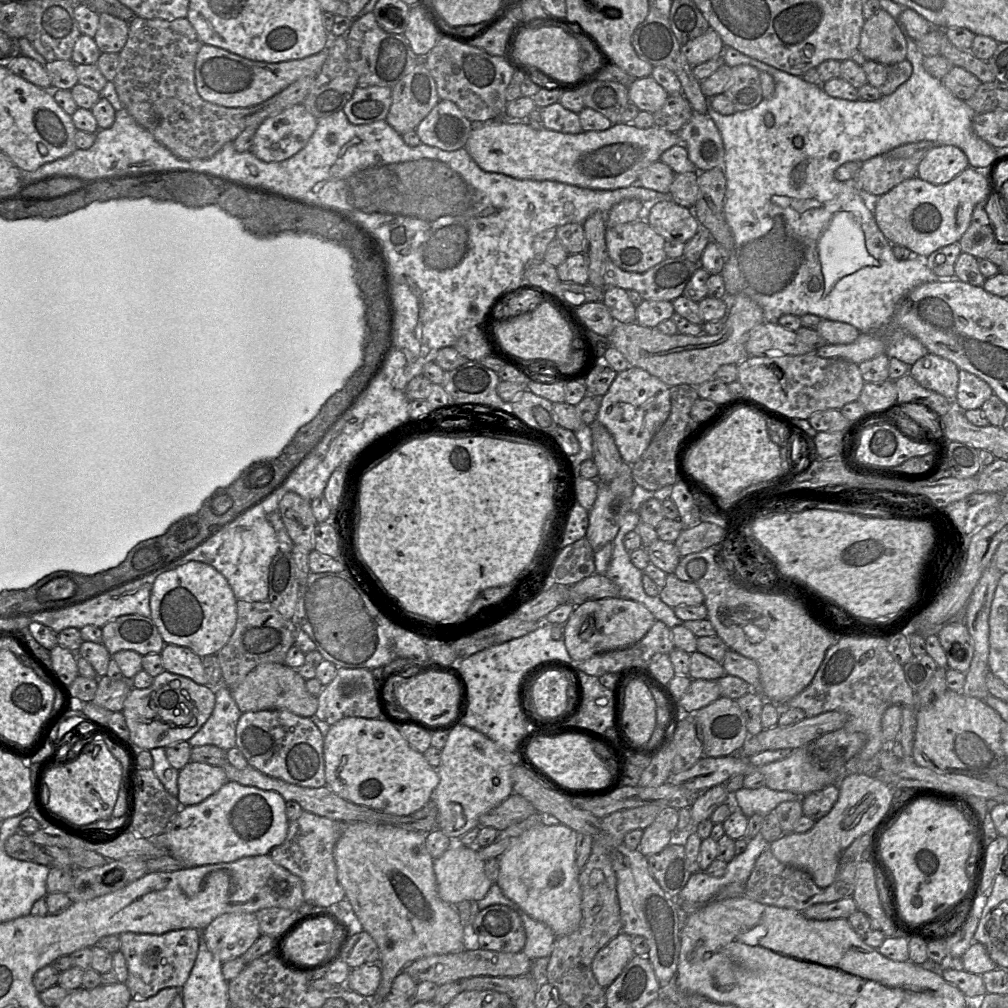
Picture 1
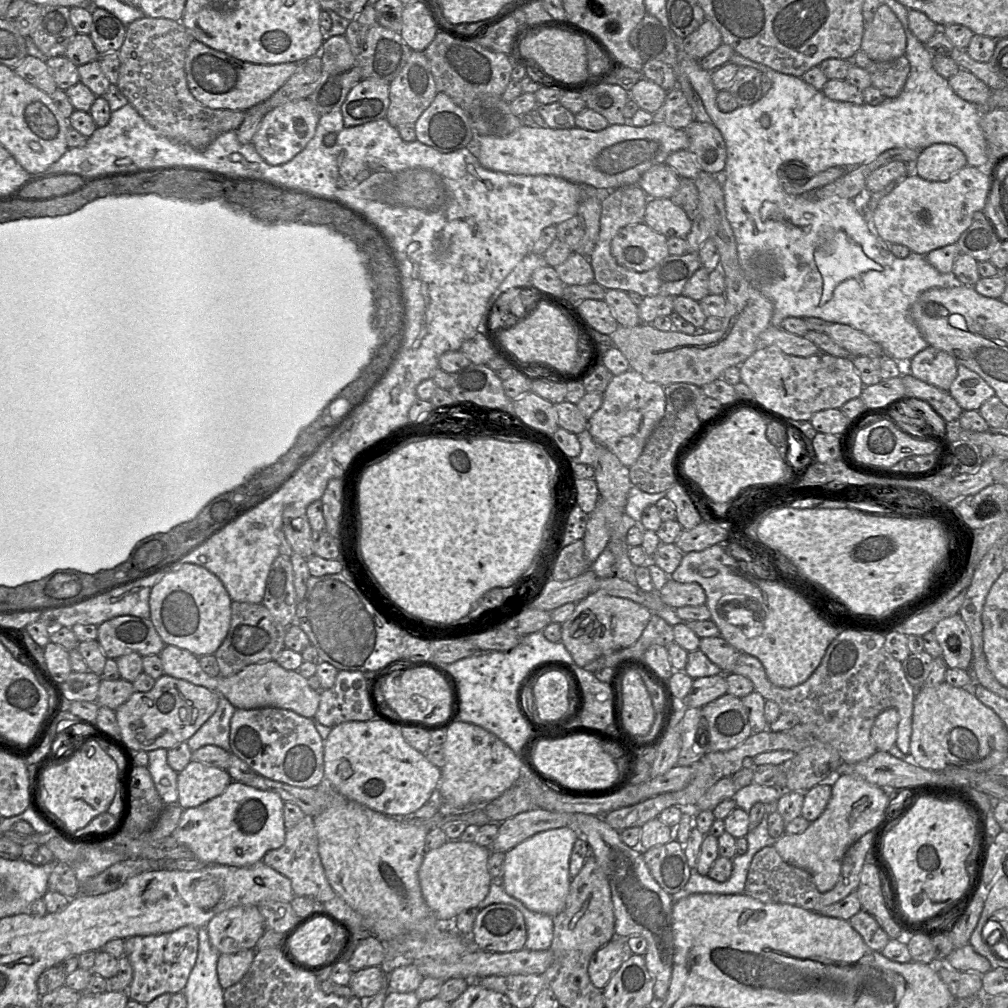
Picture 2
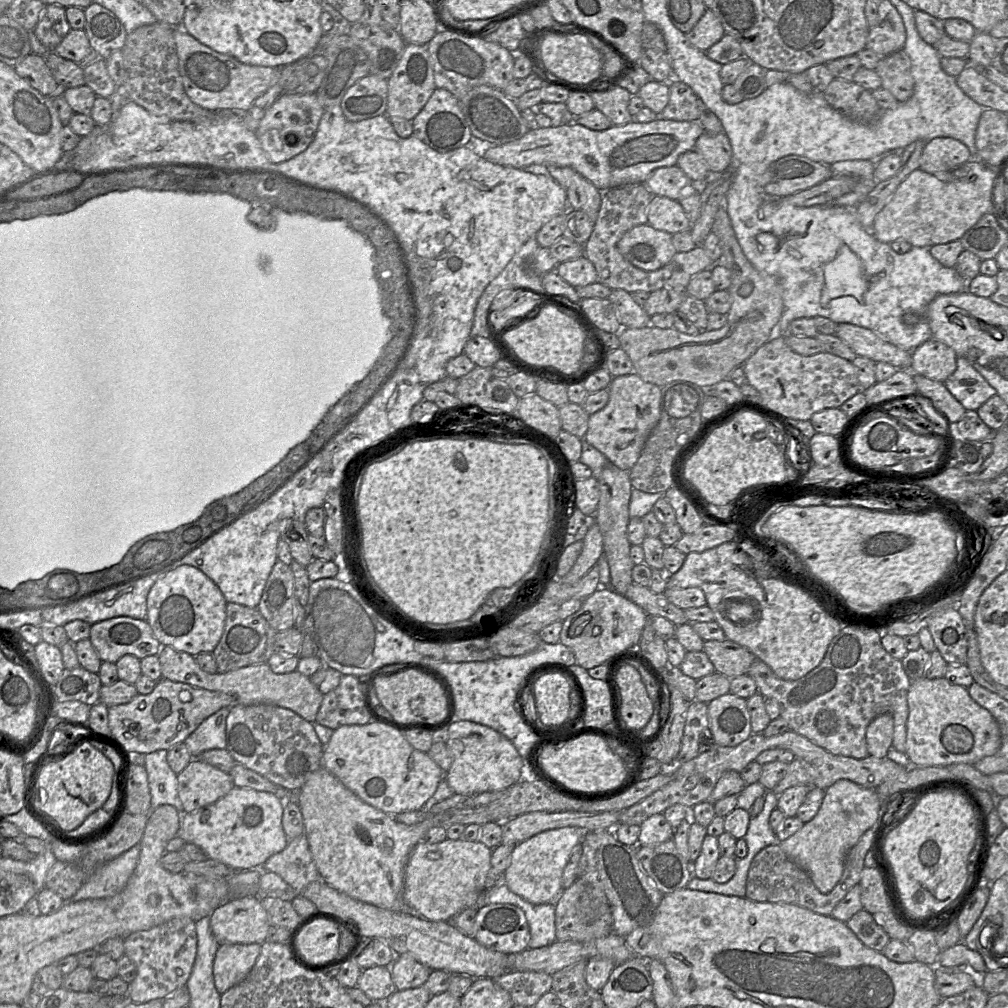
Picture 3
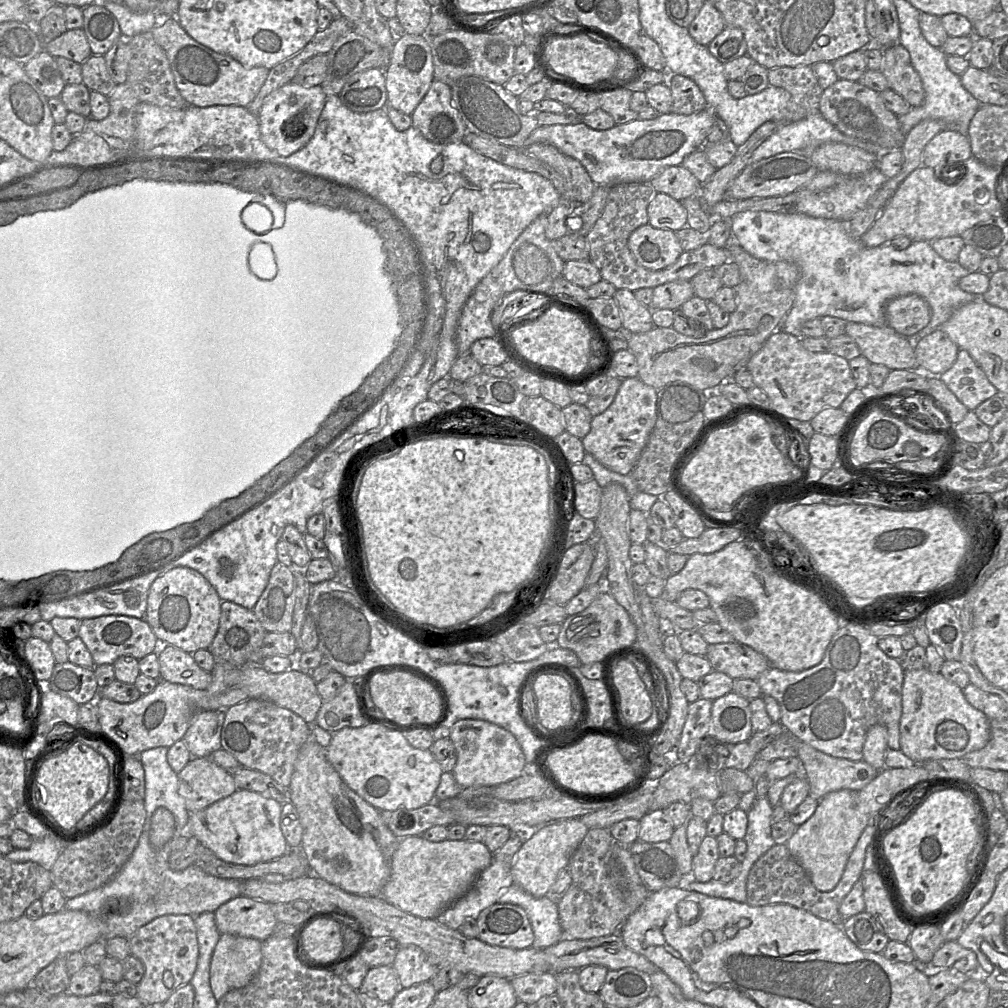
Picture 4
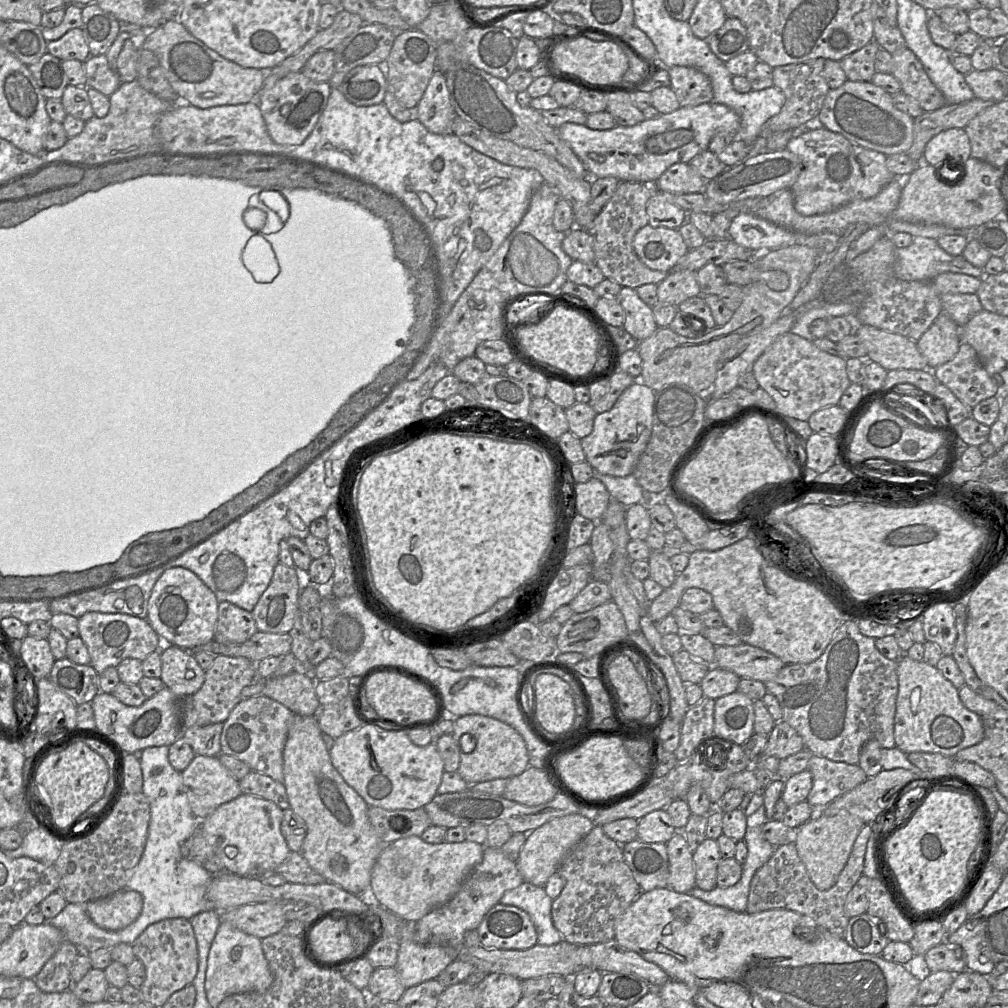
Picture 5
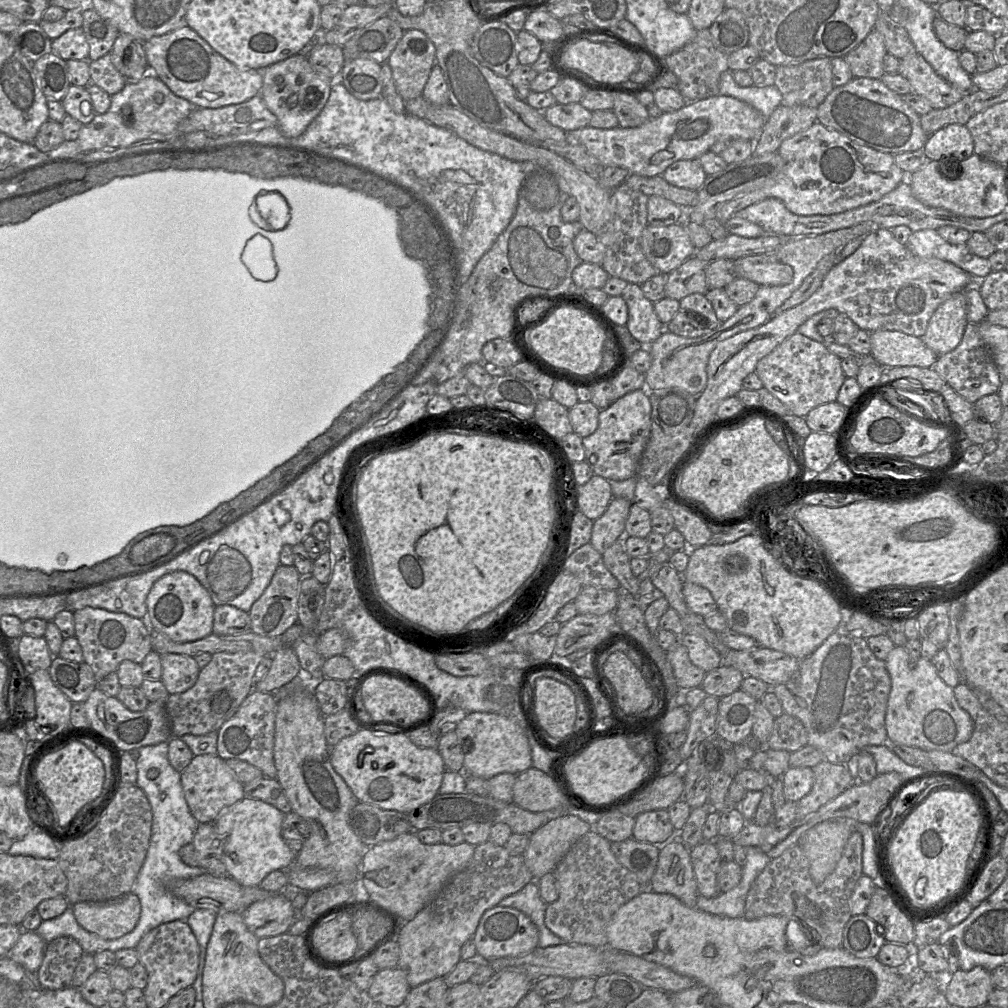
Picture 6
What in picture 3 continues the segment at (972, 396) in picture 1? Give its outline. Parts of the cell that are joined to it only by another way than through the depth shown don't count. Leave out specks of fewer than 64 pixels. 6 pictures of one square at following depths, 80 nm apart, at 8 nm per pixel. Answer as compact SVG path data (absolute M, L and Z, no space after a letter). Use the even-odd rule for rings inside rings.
M957 357L956 370L944 385L967 411L976 411L997 394L987 380L963 357Z

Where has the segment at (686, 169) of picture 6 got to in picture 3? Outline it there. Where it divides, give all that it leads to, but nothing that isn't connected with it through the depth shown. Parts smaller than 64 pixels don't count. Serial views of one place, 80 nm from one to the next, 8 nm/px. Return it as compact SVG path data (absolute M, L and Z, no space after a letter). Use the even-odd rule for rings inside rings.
M676 165L655 169L645 184L654 196L673 200L679 200L687 190L695 187L692 180Z

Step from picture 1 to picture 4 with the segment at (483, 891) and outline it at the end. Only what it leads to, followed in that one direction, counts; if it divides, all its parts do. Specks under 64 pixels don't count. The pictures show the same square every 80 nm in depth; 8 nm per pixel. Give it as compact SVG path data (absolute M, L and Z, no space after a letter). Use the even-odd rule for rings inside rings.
M419 836L399 840L391 859L391 872L381 897L414 916L436 919L474 885L479 874L493 861L493 853L483 842L446 839L430 842Z

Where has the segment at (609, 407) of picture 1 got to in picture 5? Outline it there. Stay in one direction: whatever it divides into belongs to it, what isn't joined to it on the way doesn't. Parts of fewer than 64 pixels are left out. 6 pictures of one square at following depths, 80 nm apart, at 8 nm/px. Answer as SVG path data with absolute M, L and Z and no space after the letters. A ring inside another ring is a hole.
M635 380L616 400L613 407L596 414L592 432L580 439L585 461L596 473L613 477L633 474L650 439L653 424L654 391Z

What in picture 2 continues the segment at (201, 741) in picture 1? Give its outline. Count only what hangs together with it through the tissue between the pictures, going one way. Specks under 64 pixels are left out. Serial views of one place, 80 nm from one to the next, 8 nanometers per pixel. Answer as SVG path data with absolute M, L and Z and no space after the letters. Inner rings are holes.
M220 697L215 713L187 741L191 751L213 745L230 751L230 721L236 708L224 697Z

